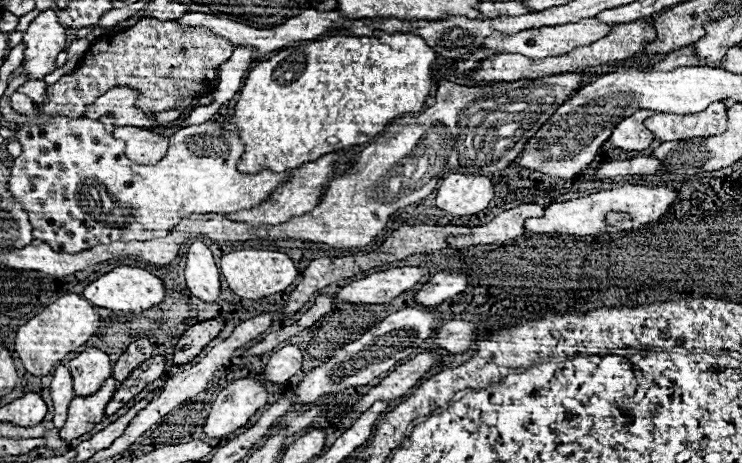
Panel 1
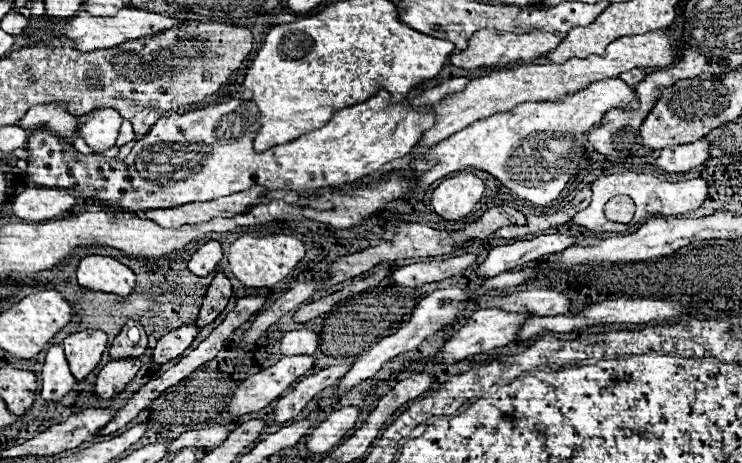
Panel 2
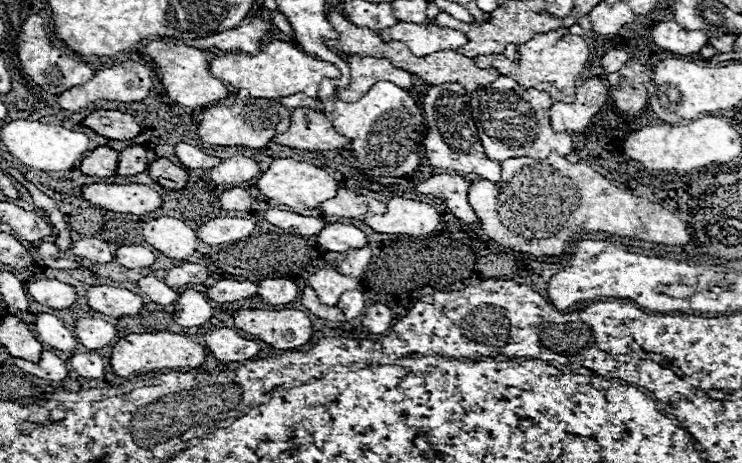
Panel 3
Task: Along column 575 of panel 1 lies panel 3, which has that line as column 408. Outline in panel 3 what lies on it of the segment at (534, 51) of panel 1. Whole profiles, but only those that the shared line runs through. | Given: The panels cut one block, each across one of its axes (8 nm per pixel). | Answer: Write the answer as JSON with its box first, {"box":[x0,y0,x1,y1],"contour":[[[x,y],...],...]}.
{"box":[378,22,468,56],"contour":[[[398,22],[394,28],[384,28],[378,32],[386,42],[404,42],[414,56],[428,56],[442,52],[446,48],[456,50],[468,42],[468,38],[452,28],[438,28],[436,24],[412,24]]]}

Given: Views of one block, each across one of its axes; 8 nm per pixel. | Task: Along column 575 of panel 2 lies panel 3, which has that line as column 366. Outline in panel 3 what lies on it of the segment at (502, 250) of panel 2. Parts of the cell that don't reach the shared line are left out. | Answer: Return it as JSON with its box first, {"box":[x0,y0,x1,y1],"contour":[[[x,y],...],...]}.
{"box":[316,224,368,252],"contour":[[[326,224],[326,228],[322,228],[322,232],[316,236],[316,242],[330,252],[348,252],[354,248],[362,248],[368,244],[366,234],[352,226],[352,224]]]}

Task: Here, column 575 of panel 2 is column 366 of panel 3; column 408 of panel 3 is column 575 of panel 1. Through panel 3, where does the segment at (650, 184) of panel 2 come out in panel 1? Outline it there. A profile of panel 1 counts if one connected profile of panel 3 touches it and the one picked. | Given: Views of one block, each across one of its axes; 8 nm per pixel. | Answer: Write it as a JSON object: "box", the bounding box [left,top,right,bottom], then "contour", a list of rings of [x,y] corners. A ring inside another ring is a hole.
{"box":[524,184,678,236],"contour":[[[624,184],[620,188],[614,190],[600,190],[596,194],[590,196],[582,196],[576,200],[568,200],[568,202],[560,202],[560,204],[550,204],[544,210],[544,216],[540,218],[530,218],[524,222],[524,230],[526,234],[536,234],[536,232],[558,232],[558,234],[572,234],[572,236],[594,236],[594,234],[602,234],[602,232],[616,232],[616,230],[636,230],[642,224],[648,224],[652,220],[658,220],[660,216],[664,216],[668,212],[668,208],[674,204],[678,192],[666,186],[632,186],[632,184]],[[606,212],[624,212],[630,218],[622,220],[622,224],[616,226],[602,226],[606,220]]]}

